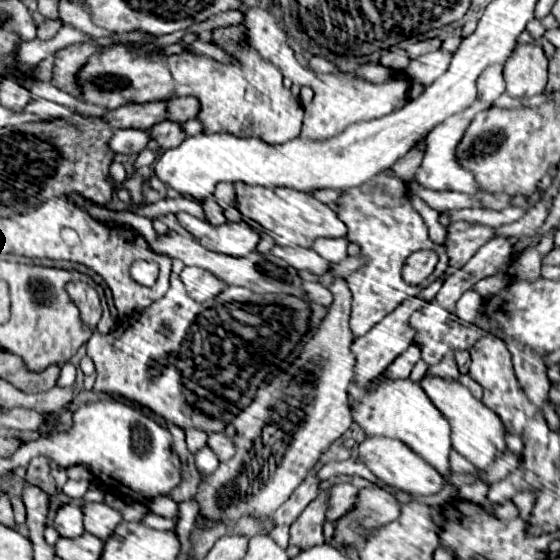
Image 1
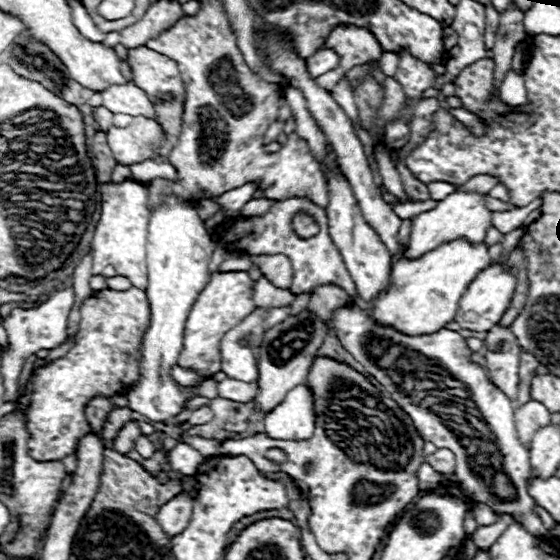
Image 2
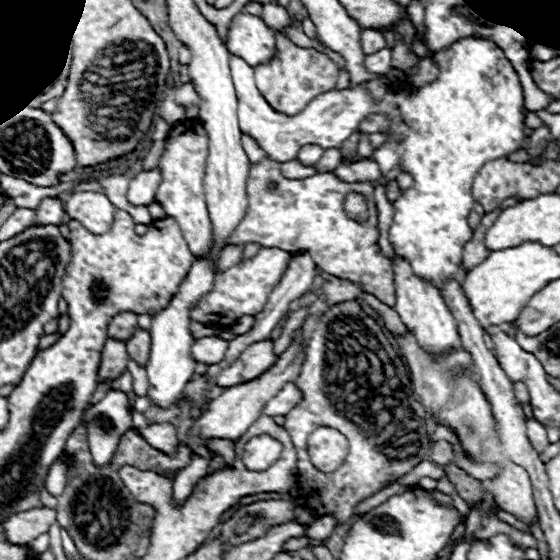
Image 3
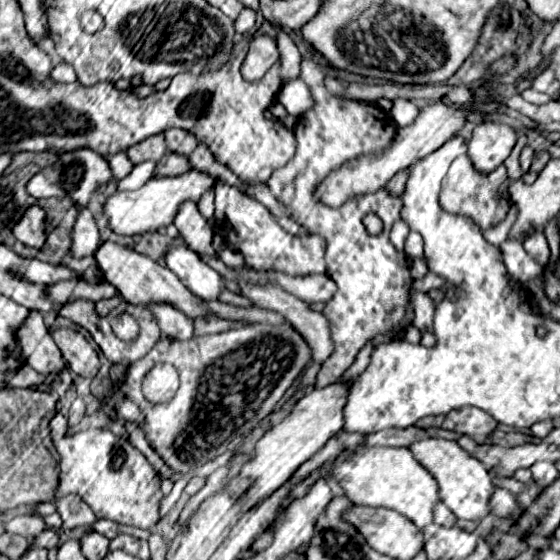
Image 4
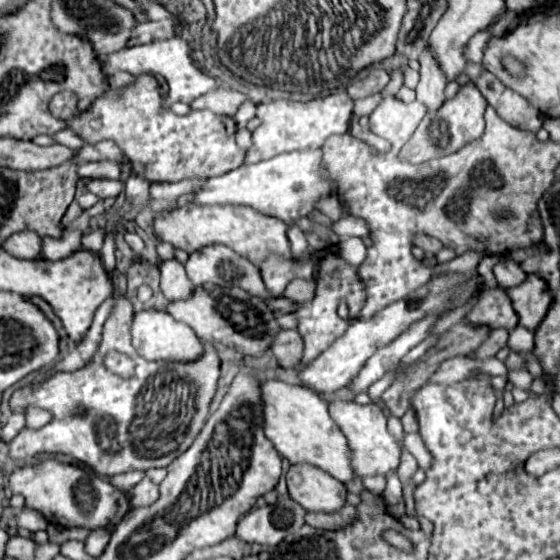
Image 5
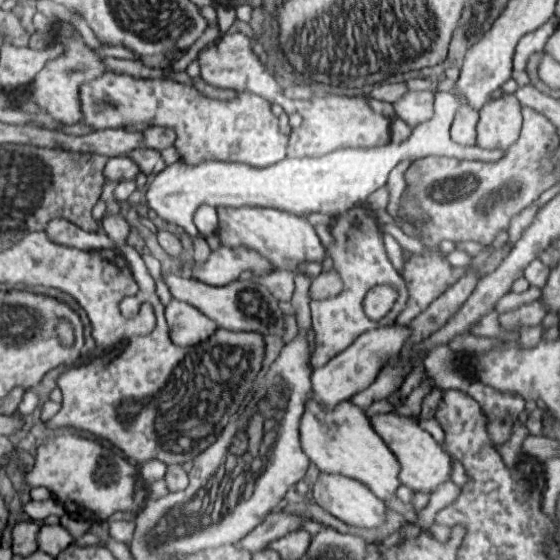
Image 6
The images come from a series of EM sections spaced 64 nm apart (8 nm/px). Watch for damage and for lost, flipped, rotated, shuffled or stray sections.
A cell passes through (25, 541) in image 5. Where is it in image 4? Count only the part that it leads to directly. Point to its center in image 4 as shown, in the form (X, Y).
(93, 547)

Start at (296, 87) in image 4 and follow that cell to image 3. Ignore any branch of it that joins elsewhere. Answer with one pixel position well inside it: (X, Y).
(141, 191)

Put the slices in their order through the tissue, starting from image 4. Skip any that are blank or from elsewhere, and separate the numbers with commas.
4, 3, 1, 6, 2, 5

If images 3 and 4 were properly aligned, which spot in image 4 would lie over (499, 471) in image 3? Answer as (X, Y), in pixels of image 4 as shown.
(193, 548)

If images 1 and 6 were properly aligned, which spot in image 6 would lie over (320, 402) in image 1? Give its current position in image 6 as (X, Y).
(279, 441)

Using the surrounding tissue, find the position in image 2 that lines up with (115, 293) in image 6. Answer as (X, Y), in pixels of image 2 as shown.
(246, 479)

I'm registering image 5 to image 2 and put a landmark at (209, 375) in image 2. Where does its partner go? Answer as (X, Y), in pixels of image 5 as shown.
(178, 242)

